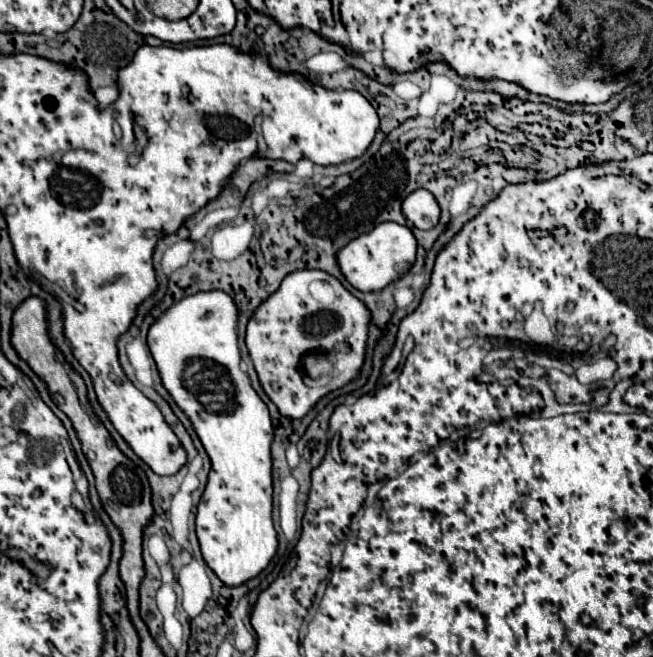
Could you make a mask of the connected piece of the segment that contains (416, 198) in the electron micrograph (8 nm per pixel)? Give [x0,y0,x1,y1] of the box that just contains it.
[403,188,441,230]

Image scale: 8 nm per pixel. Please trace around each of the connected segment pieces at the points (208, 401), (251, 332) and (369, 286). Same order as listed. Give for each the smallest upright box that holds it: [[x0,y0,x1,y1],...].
[[147,290,277,586],[245,270,371,418],[337,222,417,292]]

